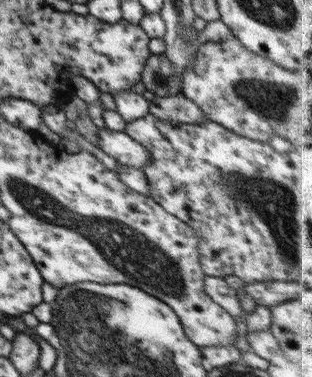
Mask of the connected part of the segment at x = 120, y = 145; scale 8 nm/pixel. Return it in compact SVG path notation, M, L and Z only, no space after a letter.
M105 128L98 130L99 148L120 164L142 169L150 164L152 154L140 142L132 139L125 131L117 132Z

